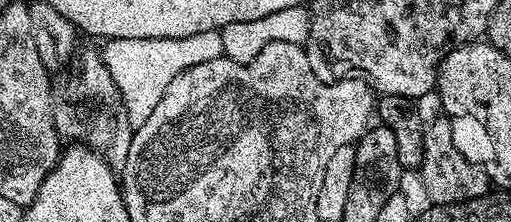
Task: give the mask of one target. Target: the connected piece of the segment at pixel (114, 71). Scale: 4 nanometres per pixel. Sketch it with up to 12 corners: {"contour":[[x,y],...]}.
{"contour":[[218,31],[109,39],[106,69],[130,125],[178,73],[224,55]]}

